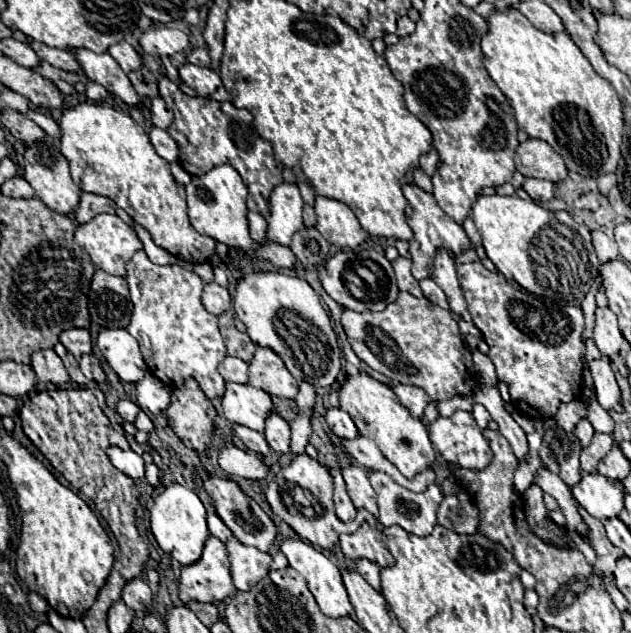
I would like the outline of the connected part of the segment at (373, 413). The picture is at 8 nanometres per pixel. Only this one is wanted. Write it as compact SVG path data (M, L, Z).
M361 371L357 375L349 375L339 391L339 407L349 413L353 423L359 429L359 435L365 435L377 443L381 453L405 475L415 477L419 471L429 469L435 463L435 449L429 441L427 427L421 419L411 417L411 413L399 403L393 389L377 379L373 379L369 373Z

